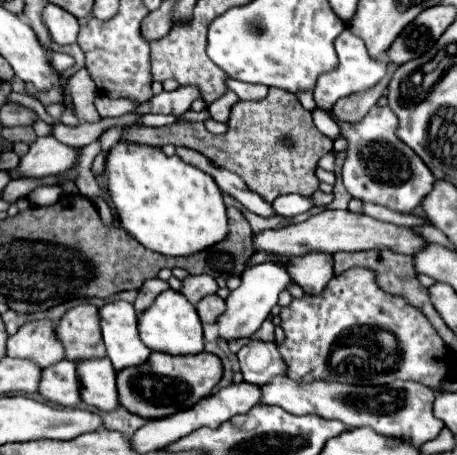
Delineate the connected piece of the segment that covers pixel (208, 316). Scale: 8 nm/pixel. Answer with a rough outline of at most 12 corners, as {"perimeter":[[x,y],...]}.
{"perimeter":[[218,294],[196,304],[202,322],[216,322],[226,302]]}

